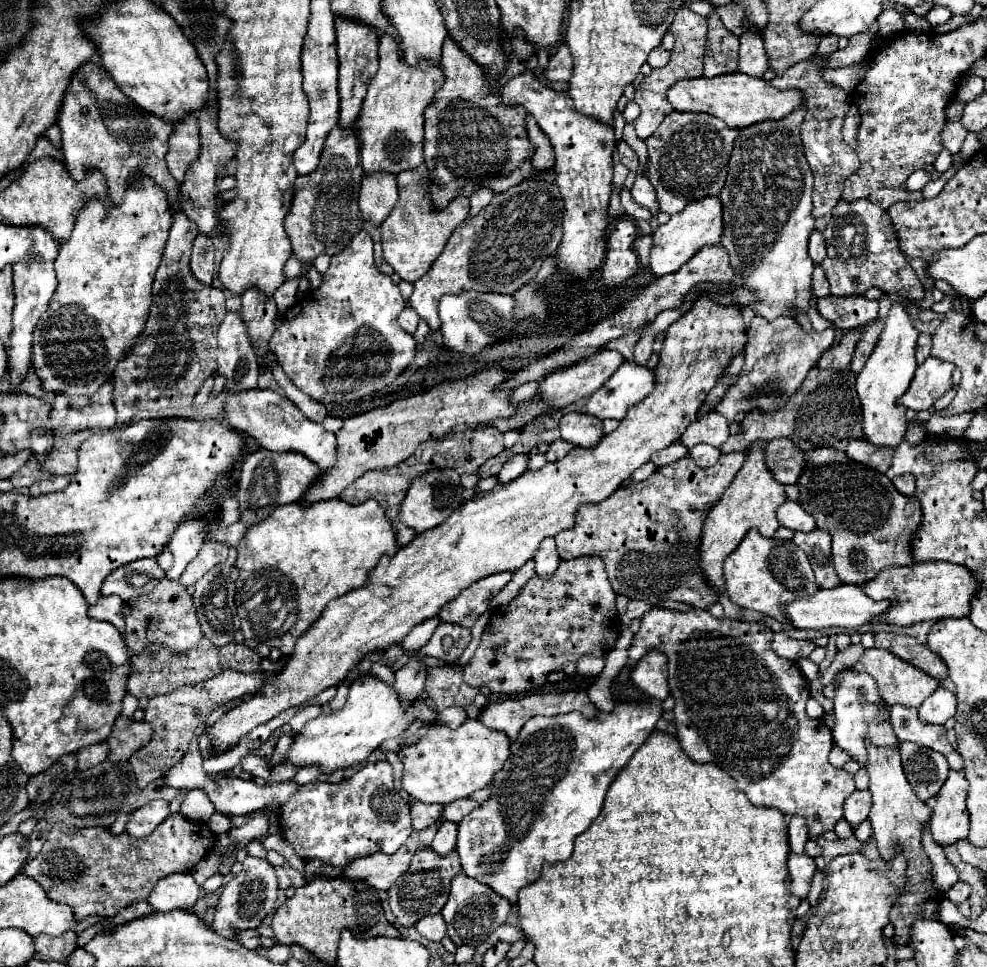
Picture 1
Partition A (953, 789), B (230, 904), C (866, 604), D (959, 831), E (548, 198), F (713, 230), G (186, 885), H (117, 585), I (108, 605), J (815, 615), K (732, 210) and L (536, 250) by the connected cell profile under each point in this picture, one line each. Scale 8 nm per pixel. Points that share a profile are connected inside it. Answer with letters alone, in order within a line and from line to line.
A D
B
C J
E L
F
G
H
I
K

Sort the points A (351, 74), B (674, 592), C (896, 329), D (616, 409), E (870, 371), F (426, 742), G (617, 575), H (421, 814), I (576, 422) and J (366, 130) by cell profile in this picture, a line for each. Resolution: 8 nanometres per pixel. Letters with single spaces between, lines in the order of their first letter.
A
B G
C E
D
F
H
I
J

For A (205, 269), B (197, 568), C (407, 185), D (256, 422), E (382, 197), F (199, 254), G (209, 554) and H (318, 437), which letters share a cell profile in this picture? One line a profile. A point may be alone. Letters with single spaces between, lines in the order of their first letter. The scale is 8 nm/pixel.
A F
B G
C
D H
E

